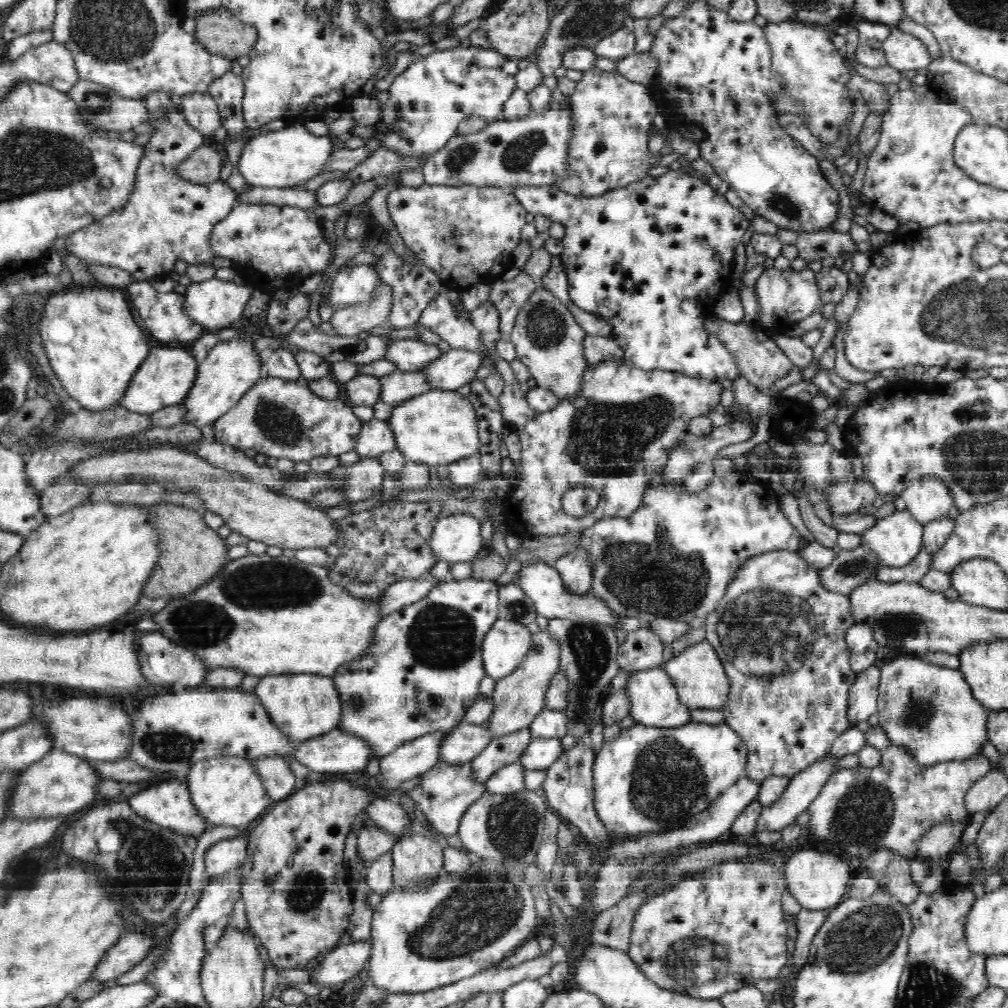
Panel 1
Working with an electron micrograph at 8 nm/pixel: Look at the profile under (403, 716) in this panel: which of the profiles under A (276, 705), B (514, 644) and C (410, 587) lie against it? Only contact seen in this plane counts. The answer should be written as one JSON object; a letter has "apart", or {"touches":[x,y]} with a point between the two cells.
{"A":{"touches":[341,700]},"B":{"touches":[480,647]},"C":{"touches":[413,603]}}

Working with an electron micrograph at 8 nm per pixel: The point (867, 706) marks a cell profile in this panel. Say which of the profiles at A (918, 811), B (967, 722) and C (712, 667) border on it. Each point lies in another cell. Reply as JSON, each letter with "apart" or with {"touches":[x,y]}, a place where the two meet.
{"A":"apart","B":{"touches":[877,690]},"C":"apart"}

